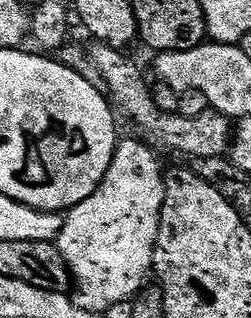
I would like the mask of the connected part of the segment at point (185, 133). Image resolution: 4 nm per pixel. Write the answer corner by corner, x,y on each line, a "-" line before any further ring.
95,44
92,47
89,50
91,61
99,70
106,93
110,95
118,109
120,106
135,121
136,128
140,130
138,133
147,134
143,136
152,147
160,151
168,150
171,154
184,154
192,160
222,158
230,151
233,141
232,119
220,114
214,108
208,108
201,116
181,116
179,113
163,112
153,102
152,87
149,84
147,86
142,72
126,58
123,50
114,50
112,46
102,44

